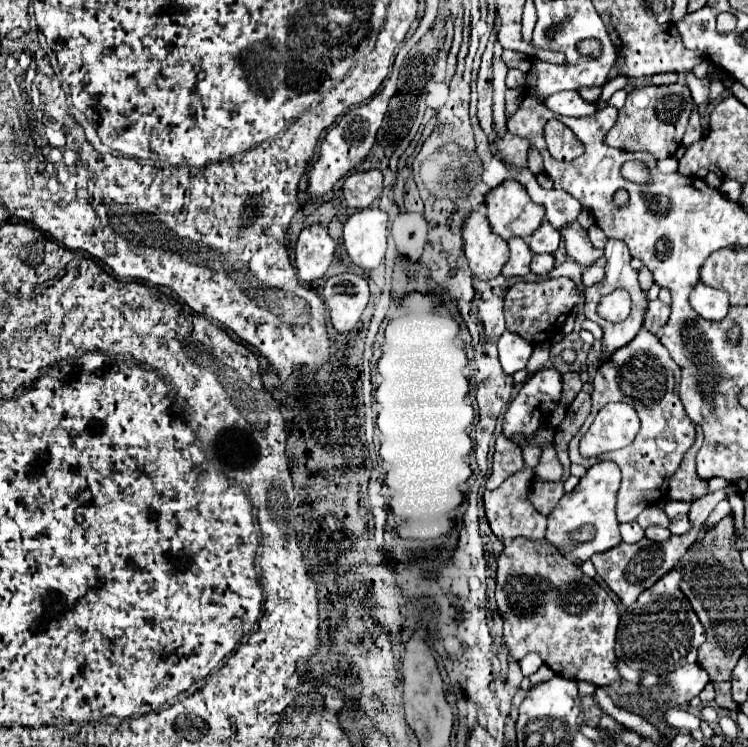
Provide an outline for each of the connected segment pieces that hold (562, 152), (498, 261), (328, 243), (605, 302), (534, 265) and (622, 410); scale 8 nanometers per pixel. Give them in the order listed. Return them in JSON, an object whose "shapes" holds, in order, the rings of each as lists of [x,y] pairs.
{"shapes":[[[[550,119],[544,127],[544,136],[548,151],[556,159],[574,159],[584,153],[584,147],[580,145],[580,139],[574,137],[574,133],[558,119]]],[[[472,213],[466,219],[464,251],[472,273],[482,281],[498,277],[508,261],[508,243],[500,239],[500,235],[492,233],[488,219],[480,213]]],[[[320,223],[304,227],[296,241],[296,269],[300,279],[314,283],[324,277],[334,253],[336,243],[330,239],[326,227]]],[[[617,289],[610,295],[603,297],[598,306],[598,314],[613,323],[619,323],[630,314],[631,300],[624,289]]],[[[534,255],[532,263],[530,263],[530,271],[538,273],[538,275],[546,275],[550,269],[554,267],[554,255]]],[[[608,403],[580,439],[582,455],[600,455],[630,445],[640,431],[640,417],[628,403]]]]}

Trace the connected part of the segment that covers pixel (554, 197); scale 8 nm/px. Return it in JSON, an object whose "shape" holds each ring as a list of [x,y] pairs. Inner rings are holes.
{"shape":[[[506,163],[506,169],[508,169],[510,177],[518,179],[528,189],[528,195],[536,203],[542,203],[546,207],[546,217],[558,231],[562,231],[564,227],[568,227],[570,223],[574,223],[578,219],[582,207],[578,205],[576,199],[572,199],[570,195],[566,195],[558,189],[550,189],[550,191],[542,189],[536,183],[536,177],[530,173],[530,169],[520,169],[520,167],[514,167],[512,163]]]}

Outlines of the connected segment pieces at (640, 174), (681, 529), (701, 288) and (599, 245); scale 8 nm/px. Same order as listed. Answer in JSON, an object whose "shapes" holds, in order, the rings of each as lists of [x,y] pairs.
{"shapes":[[[[626,161],[624,167],[622,167],[622,175],[630,181],[636,181],[636,183],[646,183],[648,179],[648,169],[642,161]]],[[[678,515],[672,519],[672,525],[668,527],[672,533],[686,533],[688,529],[692,529],[692,523],[688,519],[688,515]]],[[[698,283],[690,295],[690,305],[696,313],[710,321],[722,321],[730,311],[728,293],[722,289],[712,289],[704,283]]],[[[592,225],[592,227],[588,229],[588,235],[590,235],[590,241],[592,241],[592,245],[594,245],[596,249],[604,249],[604,245],[608,243],[608,237],[606,237],[604,231],[602,231],[600,227],[596,227],[596,225]]]]}

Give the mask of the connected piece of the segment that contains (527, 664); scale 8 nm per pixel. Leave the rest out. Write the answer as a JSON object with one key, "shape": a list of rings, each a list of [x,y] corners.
{"shape":[[[528,653],[524,659],[520,659],[520,669],[524,677],[530,677],[532,673],[536,673],[540,665],[542,665],[542,659],[536,653]]]}

